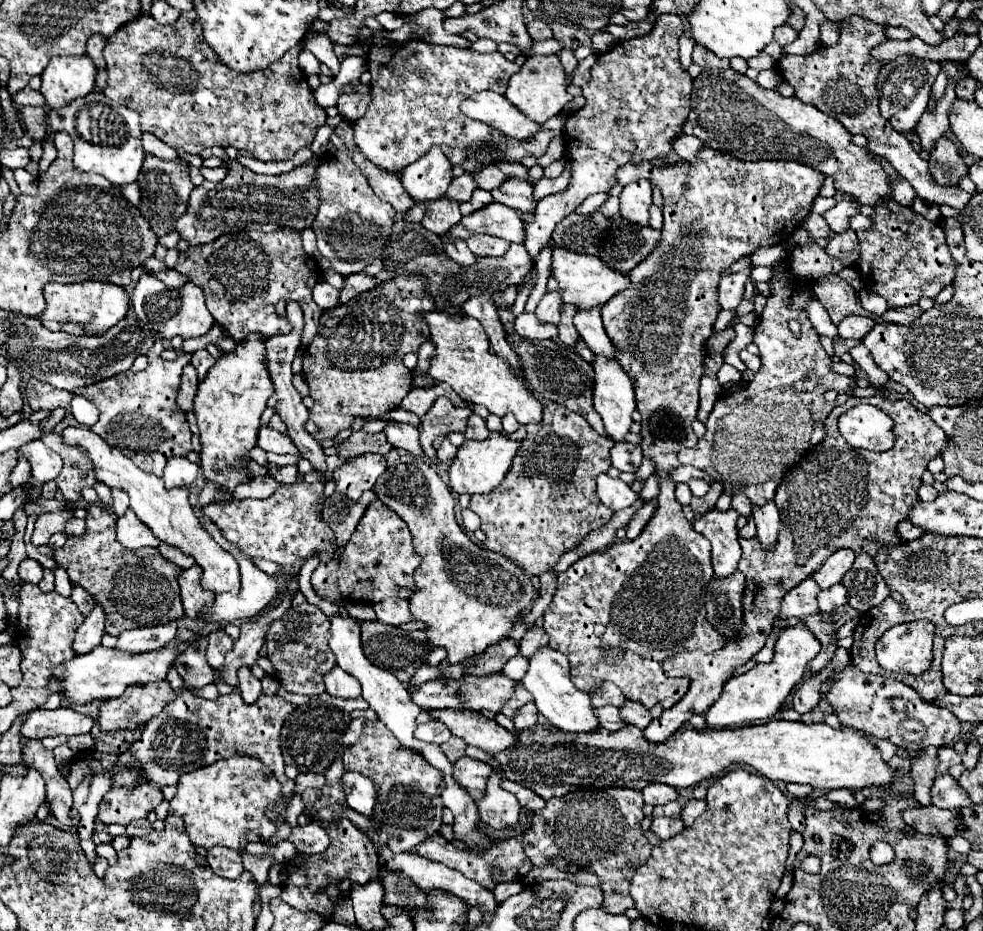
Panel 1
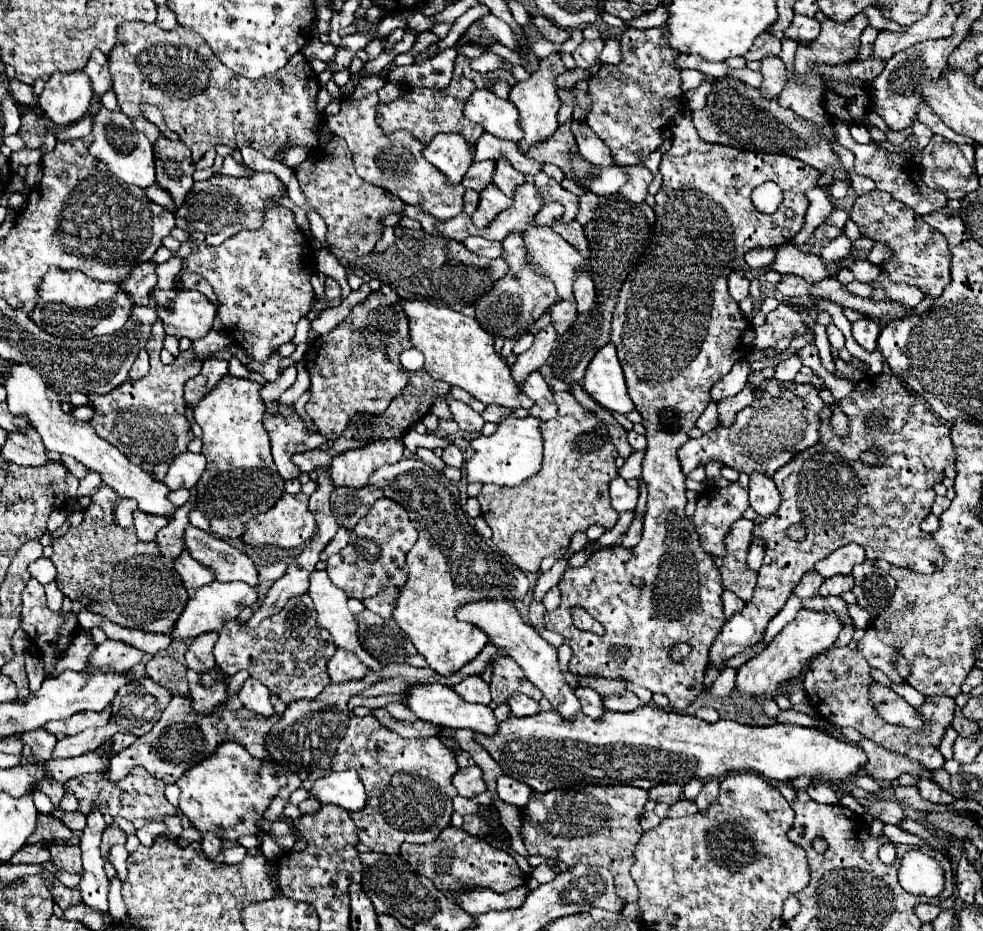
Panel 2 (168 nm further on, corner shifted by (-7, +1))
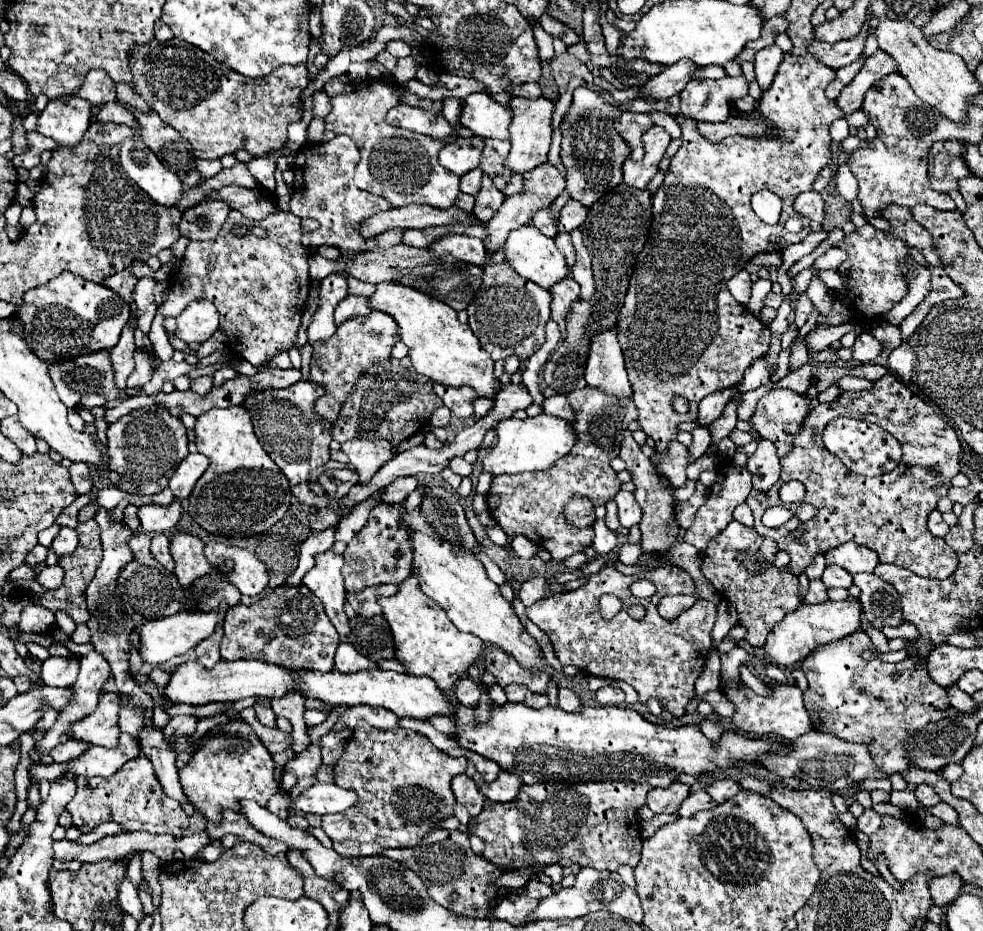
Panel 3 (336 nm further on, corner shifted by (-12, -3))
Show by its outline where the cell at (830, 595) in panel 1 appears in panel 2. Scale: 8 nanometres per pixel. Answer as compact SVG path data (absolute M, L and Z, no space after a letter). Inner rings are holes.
M836 574L834 578L828 578L822 582L820 586L820 594L822 596L840 596L846 590L852 590L854 586L854 578L852 576L840 576Z

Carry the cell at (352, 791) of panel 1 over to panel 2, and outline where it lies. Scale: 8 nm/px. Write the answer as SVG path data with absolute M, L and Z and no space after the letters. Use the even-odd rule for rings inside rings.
M354 770L326 774L324 778L314 782L308 794L324 806L334 804L354 812L366 806L366 790Z

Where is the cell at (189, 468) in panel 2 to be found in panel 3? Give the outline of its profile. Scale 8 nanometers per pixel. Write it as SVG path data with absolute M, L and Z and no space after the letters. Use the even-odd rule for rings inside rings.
M187 454L187 458L179 464L175 474L169 480L169 488L175 498L183 500L191 494L197 480L203 476L203 472L209 468L209 460L203 454Z

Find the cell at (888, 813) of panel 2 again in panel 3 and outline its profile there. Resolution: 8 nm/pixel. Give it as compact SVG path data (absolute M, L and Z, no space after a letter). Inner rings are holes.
M871 808L871 810L865 810L865 812L859 816L857 828L859 828L861 832L865 832L867 836L871 836L871 834L875 834L875 832L879 830L881 820L883 820L883 816Z

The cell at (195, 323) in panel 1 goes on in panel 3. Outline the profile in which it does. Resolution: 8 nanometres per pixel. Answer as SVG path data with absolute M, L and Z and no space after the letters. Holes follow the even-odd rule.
M195 300L177 316L175 336L181 338L185 344L203 344L217 330L217 326L217 308L207 300Z

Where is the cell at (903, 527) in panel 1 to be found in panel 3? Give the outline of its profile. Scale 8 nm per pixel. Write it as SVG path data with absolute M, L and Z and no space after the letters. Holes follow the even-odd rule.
M933 510L933 512L929 514L927 526L929 526L929 530L931 530L933 536L941 536L941 538L943 538L943 536L949 532L949 526L947 526L945 520L941 518L941 512L939 512L939 510Z

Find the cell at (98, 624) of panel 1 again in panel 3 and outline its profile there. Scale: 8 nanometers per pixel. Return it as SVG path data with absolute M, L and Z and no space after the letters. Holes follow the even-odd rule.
M71 654L69 658L49 656L47 662L43 662L43 670L41 670L41 676L47 686L73 686L77 674L79 674L77 654Z

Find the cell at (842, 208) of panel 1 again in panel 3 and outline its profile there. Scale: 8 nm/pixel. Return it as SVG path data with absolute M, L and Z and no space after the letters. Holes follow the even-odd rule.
M809 190L809 192L803 192L803 194L799 194L795 198L795 210L801 216L807 216L811 220L823 220L823 216L825 216L825 202L823 202L819 192Z

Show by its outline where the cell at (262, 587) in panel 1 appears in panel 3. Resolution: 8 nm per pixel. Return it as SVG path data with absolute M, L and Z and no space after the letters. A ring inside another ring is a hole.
M219 606L217 610L209 610L209 612L201 612L201 610L187 610L187 612L179 612L167 618L159 618L159 620L151 620L145 622L139 628L141 634L141 644L139 644L139 654L143 658L143 662L149 662L153 666L163 664L167 660L171 660L173 656L185 654L187 650L191 650L193 646L197 646L201 640L209 638L215 630L217 624L223 624L225 614L227 614L229 606Z

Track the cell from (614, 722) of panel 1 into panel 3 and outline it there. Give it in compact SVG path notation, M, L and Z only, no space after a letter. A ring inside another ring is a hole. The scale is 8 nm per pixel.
M559 688L559 708L567 712L579 712L583 708L583 700L577 692L569 688Z

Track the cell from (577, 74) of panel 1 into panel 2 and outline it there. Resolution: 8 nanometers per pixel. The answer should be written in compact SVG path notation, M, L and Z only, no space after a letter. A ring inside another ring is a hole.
M572 68L572 70L566 70L564 74L560 74L556 78L556 86L558 88L572 88L572 86L576 86L578 80L584 80L584 78L586 78L586 70Z

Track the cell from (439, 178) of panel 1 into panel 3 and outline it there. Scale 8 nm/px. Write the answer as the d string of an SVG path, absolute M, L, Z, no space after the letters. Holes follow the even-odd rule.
M477 136L471 138L457 138L455 142L449 142L439 152L439 164L447 170L451 170L457 176L467 174L469 170L479 166L483 140Z

